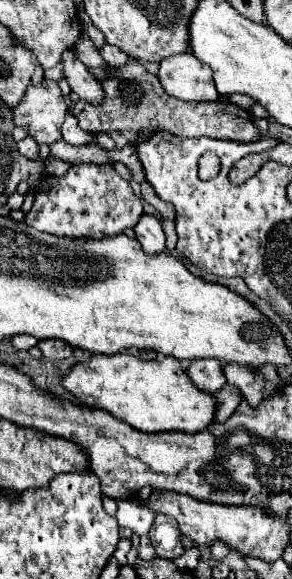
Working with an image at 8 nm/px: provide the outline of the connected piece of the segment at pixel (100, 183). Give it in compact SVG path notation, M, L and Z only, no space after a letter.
M72 164L64 176L46 176L40 180L38 190L34 192L32 210L24 216L24 222L54 236L100 240L104 236L118 236L126 228L134 228L140 216L142 202L134 196L130 182L112 166Z

